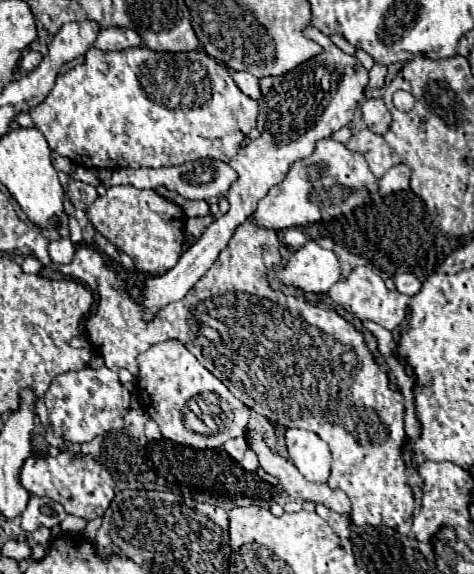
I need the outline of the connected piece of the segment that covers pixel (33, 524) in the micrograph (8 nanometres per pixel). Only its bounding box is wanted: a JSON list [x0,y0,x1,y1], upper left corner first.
[21,496,67,532]

